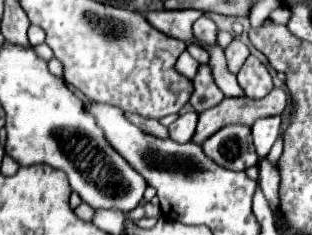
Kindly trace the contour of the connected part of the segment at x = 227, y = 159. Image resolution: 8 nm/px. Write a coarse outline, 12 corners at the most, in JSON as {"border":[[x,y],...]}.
{"border":[[222,128],[202,144],[228,170],[256,166],[250,128]]}

